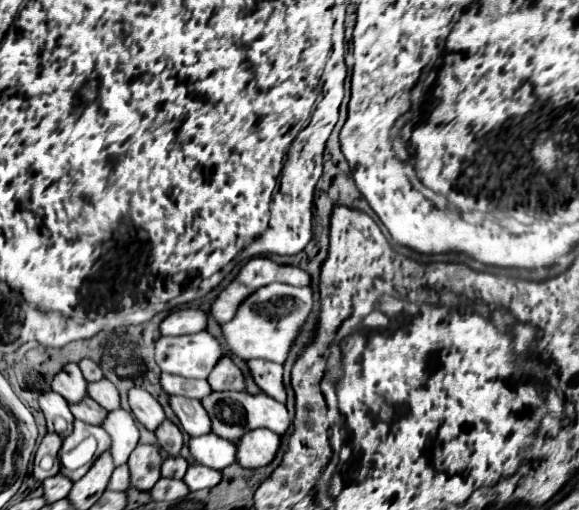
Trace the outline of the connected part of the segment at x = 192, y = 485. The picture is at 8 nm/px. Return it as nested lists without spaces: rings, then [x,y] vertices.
[[[192,464],[184,476],[184,482],[190,490],[204,490],[204,488],[214,488],[216,484],[220,484],[222,480],[222,472],[220,470],[212,470],[200,464]]]

